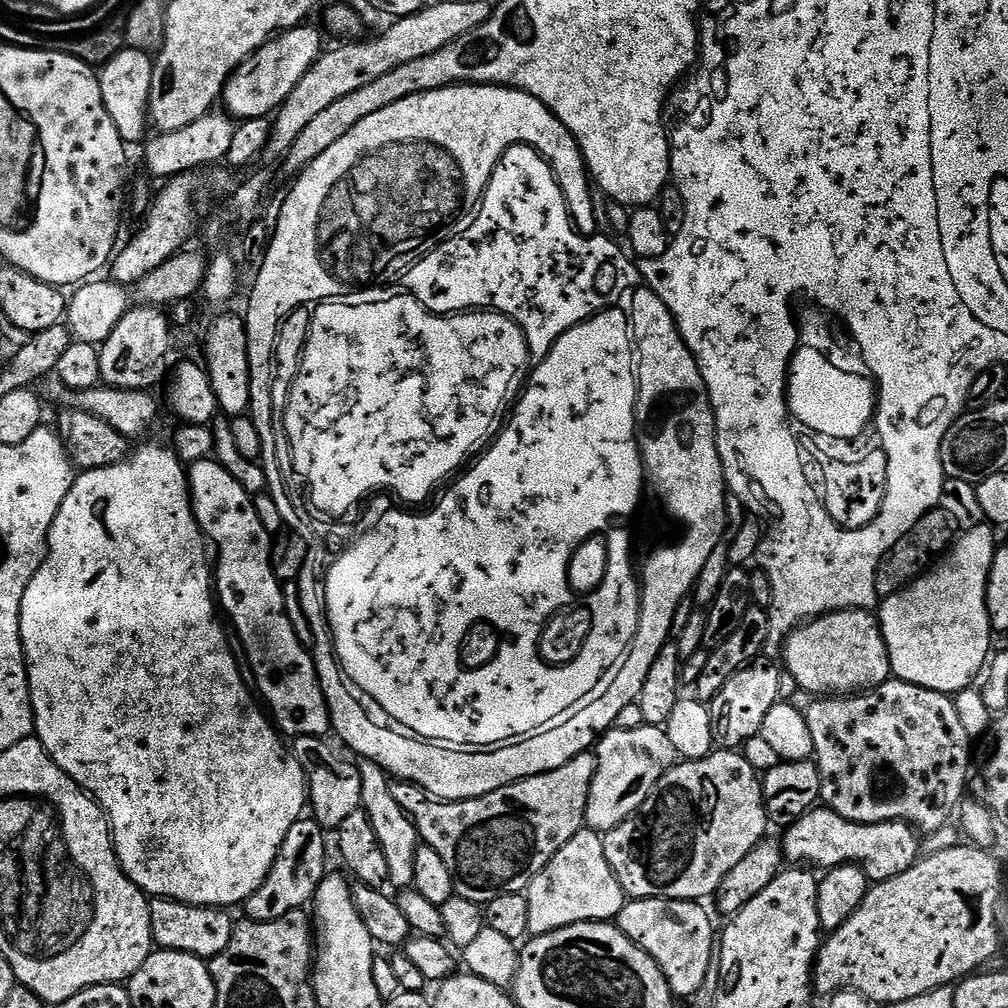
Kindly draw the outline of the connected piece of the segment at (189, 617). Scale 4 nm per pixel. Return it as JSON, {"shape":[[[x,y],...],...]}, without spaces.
{"shape":[[[144,444],[137,452],[135,449],[120,464],[106,466],[102,469],[81,471],[73,479],[72,489],[66,494],[66,498],[48,531],[46,555],[40,561],[40,568],[34,574],[34,578],[26,586],[26,594],[22,598],[22,606],[20,607],[20,637],[24,647],[24,662],[28,666],[28,689],[32,699],[35,739],[42,742],[42,746],[50,754],[53,762],[104,809],[104,815],[108,818],[108,827],[112,829],[112,845],[116,848],[116,856],[120,859],[120,867],[124,869],[124,873],[149,897],[161,900],[177,900],[183,904],[193,904],[199,908],[232,910],[235,904],[236,907],[245,904],[254,894],[254,890],[258,890],[258,886],[262,886],[262,882],[266,882],[274,862],[278,858],[278,850],[282,850],[282,842],[286,842],[286,834],[290,834],[290,826],[294,826],[294,822],[298,822],[305,815],[310,804],[308,799],[308,777],[304,767],[297,762],[286,744],[283,744],[285,741],[282,739],[281,733],[274,727],[273,721],[262,711],[257,697],[246,688],[246,682],[242,680],[242,675],[239,673],[235,656],[228,644],[226,628],[220,625],[221,617],[218,615],[218,600],[214,595],[214,568],[210,563],[210,548],[206,543],[206,537],[200,528],[200,523],[196,521],[196,516],[192,513],[192,495],[188,492],[186,465],[169,445],[168,448],[164,444]]]}

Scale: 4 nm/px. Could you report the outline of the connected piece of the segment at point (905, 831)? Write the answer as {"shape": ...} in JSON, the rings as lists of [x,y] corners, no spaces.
{"shape":[[[823,806],[813,808],[794,821],[783,835],[785,861],[796,866],[815,866],[820,870],[837,868],[840,864],[858,864],[872,882],[889,880],[910,870],[910,866],[914,866],[922,856],[919,840],[921,837],[912,825],[903,824],[900,820],[881,824],[859,824],[842,818],[831,808]]]}

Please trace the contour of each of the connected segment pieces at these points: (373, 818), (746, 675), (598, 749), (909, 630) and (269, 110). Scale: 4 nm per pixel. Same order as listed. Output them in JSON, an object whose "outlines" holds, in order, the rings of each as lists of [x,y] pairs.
{"outlines":[[[[360,760],[360,781],[362,782],[362,798],[360,807],[370,818],[370,826],[374,826],[374,834],[378,834],[378,842],[382,842],[382,850],[386,853],[386,868],[388,870],[388,884],[396,890],[408,890],[414,882],[414,858],[422,843],[420,831],[408,813],[398,806],[398,798],[394,798],[393,781],[374,762]]],[[[757,658],[730,678],[722,690],[710,702],[712,709],[712,739],[720,750],[740,750],[750,738],[760,735],[762,722],[766,722],[766,714],[781,699],[780,677],[782,668],[772,660]]],[[[660,726],[636,729],[613,727],[595,745],[596,773],[590,786],[584,823],[589,829],[603,834],[630,818],[646,802],[650,790],[678,762],[676,751],[667,731]]],[[[982,523],[957,535],[948,551],[939,557],[938,562],[933,563],[927,572],[917,576],[901,592],[883,597],[878,608],[878,619],[895,679],[905,680],[908,684],[931,692],[955,694],[964,688],[973,687],[985,671],[993,651],[994,639],[986,610],[986,586],[992,559],[998,547],[998,541],[992,537],[991,530],[993,531],[987,523]]],[[[308,27],[283,29],[232,71],[222,93],[222,104],[225,104],[228,116],[237,121],[262,120],[271,117],[284,103],[322,51],[319,30]]]]}

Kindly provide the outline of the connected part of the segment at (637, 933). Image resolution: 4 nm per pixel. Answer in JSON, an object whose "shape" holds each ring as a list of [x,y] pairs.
{"shape":[[[631,899],[627,901],[616,919],[617,927],[626,934],[626,938],[630,938],[646,954],[650,954],[650,958],[654,958],[670,986],[673,997],[676,998],[680,996],[689,998],[701,988],[706,970],[709,969],[711,943],[718,938],[716,932],[712,933],[710,916],[702,907],[704,906],[701,903],[690,900]]]}

